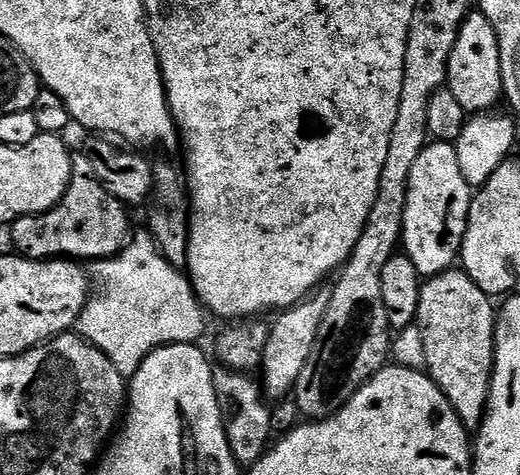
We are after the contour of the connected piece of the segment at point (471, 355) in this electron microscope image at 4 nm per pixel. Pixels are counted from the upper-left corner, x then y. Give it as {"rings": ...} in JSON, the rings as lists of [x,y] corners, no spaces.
{"rings":[[[462,268],[429,275],[420,292],[416,325],[424,344],[425,373],[444,392],[448,404],[470,432],[477,431],[486,414],[490,376],[494,372],[496,306],[490,302],[491,295],[484,293]]]}

